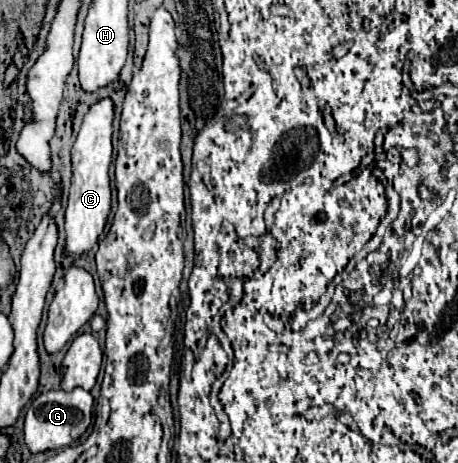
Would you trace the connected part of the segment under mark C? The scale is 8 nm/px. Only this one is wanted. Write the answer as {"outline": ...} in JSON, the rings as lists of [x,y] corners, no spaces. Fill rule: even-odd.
{"outline":[[[101,99],[95,103],[77,135],[77,141],[71,149],[71,189],[65,209],[65,255],[83,255],[91,251],[99,235],[103,233],[109,213],[111,213],[111,185],[109,185],[109,165],[111,165],[111,123],[113,123],[113,101]]]}

